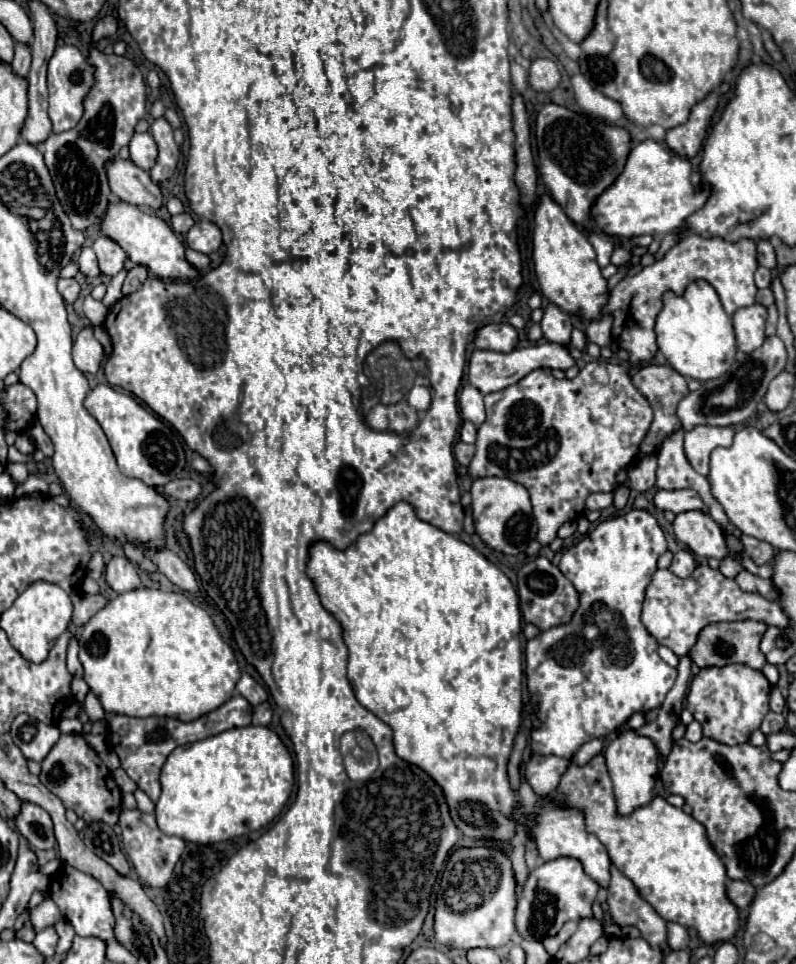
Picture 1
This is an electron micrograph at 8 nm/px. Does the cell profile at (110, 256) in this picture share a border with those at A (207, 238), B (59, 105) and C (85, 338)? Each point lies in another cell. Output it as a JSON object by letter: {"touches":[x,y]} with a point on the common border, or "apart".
{"A":"apart","B":"apart","C":"apart"}

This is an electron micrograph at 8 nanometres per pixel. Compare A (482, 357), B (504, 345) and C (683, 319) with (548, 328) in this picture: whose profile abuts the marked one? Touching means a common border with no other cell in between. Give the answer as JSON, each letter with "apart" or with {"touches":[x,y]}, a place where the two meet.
{"A":{"touches":[557,343]},"B":"apart","C":"apart"}

